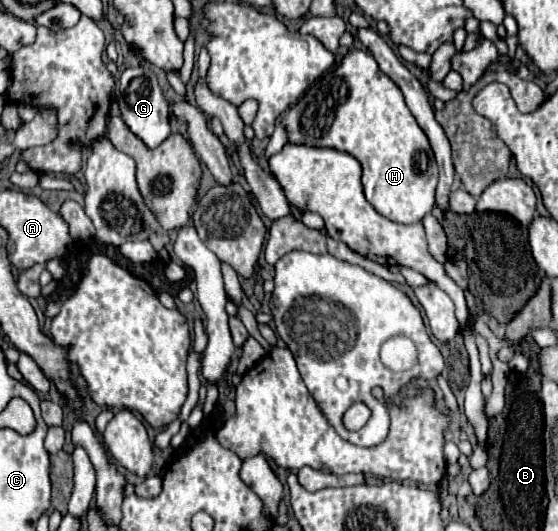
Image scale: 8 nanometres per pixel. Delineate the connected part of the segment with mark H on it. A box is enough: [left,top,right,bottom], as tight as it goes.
[282,51,438,225]

